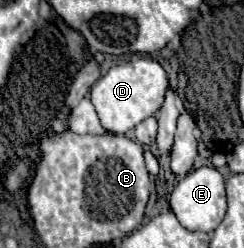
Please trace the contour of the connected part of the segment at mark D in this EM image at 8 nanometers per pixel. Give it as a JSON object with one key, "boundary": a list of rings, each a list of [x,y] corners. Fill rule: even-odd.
{"boundary":[[[135,57],[127,63],[113,65],[93,87],[91,87],[91,103],[99,115],[101,125],[117,135],[123,135],[131,131],[137,123],[141,123],[145,117],[151,117],[159,111],[165,89],[169,85],[167,73],[163,67],[151,59],[151,57]]]}

